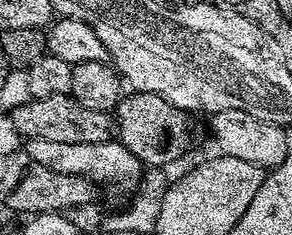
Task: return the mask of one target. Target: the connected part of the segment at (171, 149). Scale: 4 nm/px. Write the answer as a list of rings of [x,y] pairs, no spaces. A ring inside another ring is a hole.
[[[131,92],[123,96],[116,110],[116,139],[146,167],[166,167],[170,157],[178,157],[190,145],[194,133],[190,130],[191,114],[174,108],[160,95]]]

